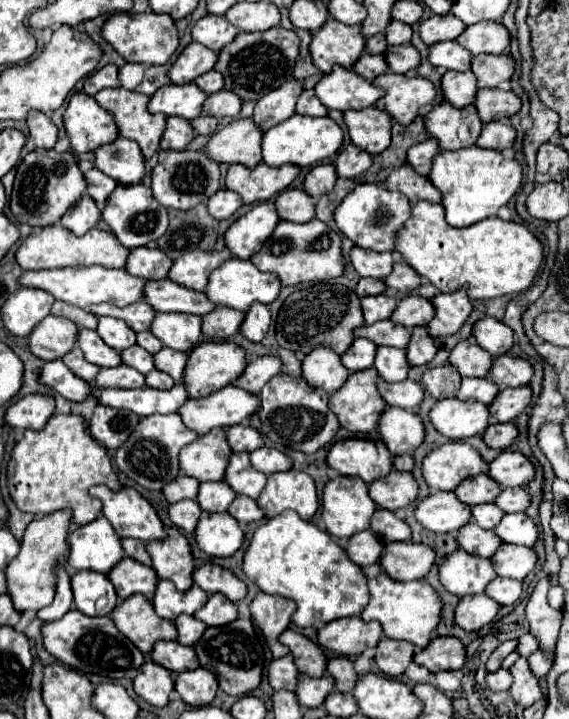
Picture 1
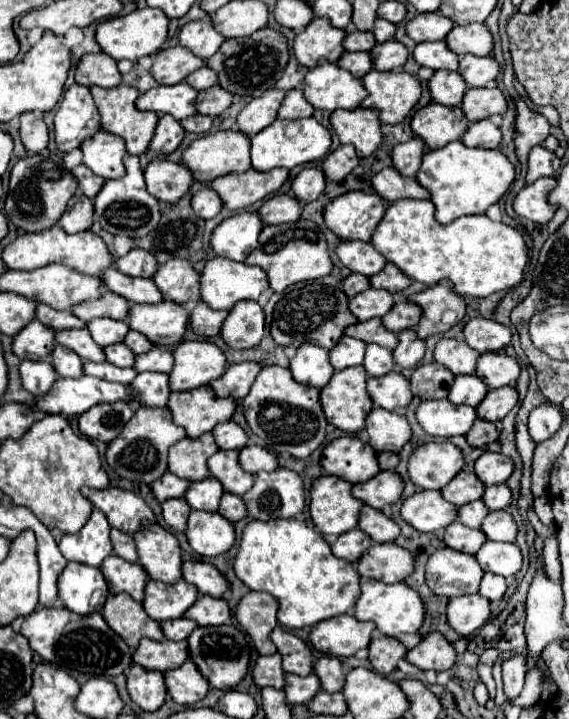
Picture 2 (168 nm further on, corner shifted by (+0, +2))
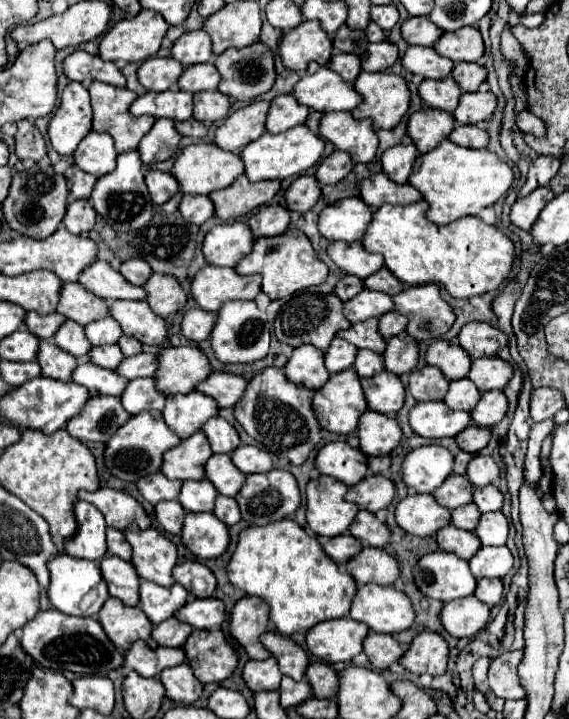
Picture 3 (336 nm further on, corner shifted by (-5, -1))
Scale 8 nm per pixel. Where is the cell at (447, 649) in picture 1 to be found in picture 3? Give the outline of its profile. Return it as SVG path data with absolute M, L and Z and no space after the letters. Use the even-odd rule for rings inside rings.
M423 631L419 633L405 655L399 659L399 663L415 673L415 675L443 675L447 671L449 661L449 647L447 641L439 633Z

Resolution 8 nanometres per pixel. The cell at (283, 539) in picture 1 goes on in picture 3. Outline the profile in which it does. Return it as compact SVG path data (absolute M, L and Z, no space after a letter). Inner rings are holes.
M281 519L265 527L247 527L239 533L239 543L227 565L227 575L231 583L243 589L247 595L255 595L267 601L271 607L269 617L275 623L277 631L283 635L291 635L297 633L299 629L307 631L321 621L347 617L349 613L351 601L357 593L357 583L347 571L343 571L335 561L331 561L331 557L327 559L325 555L327 553L323 553L323 547L319 545L315 535L309 535L293 519Z

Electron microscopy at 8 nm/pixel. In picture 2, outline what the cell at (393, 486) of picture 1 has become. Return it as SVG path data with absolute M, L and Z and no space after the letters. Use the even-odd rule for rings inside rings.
M378 472L368 482L360 482L352 486L352 496L362 500L364 504L382 510L388 504L394 504L402 496L402 478L396 472Z

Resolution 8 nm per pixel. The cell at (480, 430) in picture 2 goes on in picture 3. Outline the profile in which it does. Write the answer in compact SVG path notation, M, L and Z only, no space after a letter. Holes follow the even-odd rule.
M469 425L469 429L461 431L457 437L457 445L467 451L467 453L479 453L483 447L487 447L487 443L491 441L491 429L487 427L479 427L479 425Z

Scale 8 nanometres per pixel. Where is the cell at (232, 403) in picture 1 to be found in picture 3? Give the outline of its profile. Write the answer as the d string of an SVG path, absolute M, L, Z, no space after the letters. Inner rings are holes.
M199 391L167 397L167 405L163 409L165 423L181 439L187 439L191 437L191 433L201 431L203 425L217 413L219 413L219 405L215 405L215 399Z

